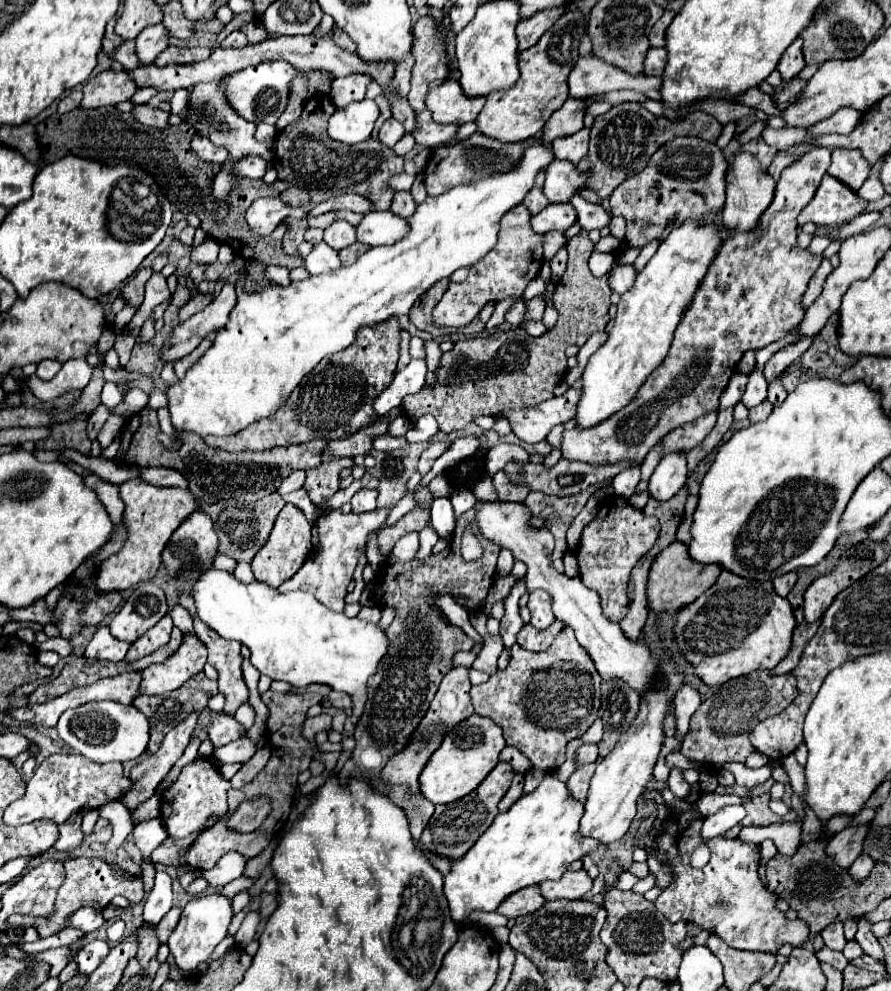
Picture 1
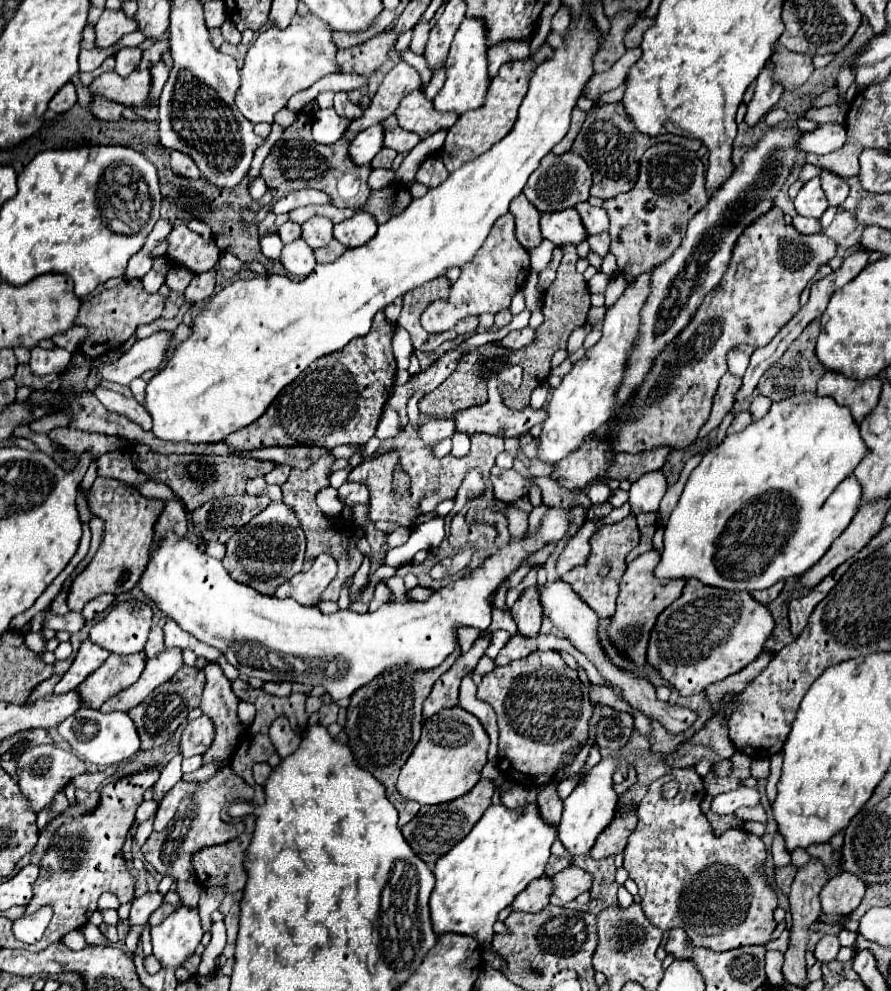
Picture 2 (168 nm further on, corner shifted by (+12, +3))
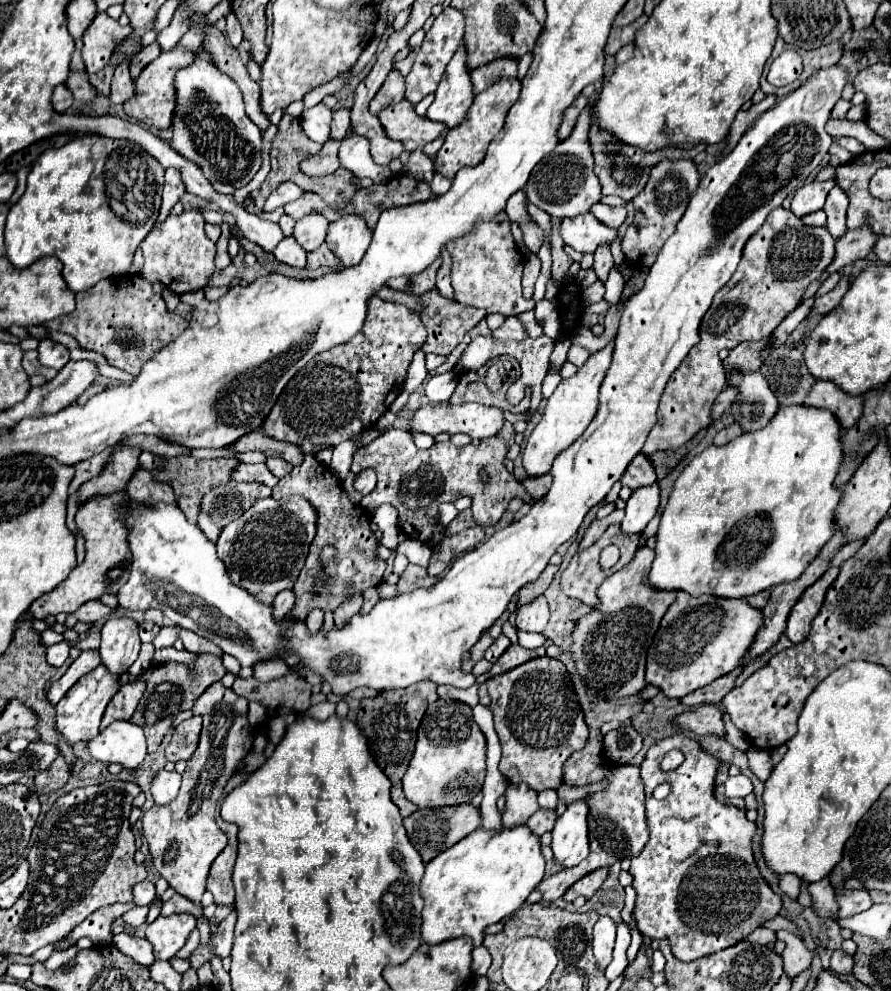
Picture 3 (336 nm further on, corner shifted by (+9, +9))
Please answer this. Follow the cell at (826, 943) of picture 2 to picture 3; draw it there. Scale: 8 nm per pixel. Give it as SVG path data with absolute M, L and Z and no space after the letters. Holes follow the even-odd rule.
M835 950L831 956L831 970L837 974L851 974L853 972L853 958L847 956L843 950Z

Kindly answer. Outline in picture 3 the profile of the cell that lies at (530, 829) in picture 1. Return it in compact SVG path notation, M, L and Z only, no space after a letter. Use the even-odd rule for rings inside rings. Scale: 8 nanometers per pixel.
M527 826L493 834L483 828L469 834L461 844L447 848L439 856L435 856L427 866L421 880L421 898L423 898L423 912L421 912L421 942L433 946L441 944L443 940L453 940L459 936L473 938L475 946L483 944L483 930L489 924L501 922L503 918L511 916L515 910L523 906L527 896L535 890L535 886L543 880L545 860L541 856L541 842L539 836L533 836Z

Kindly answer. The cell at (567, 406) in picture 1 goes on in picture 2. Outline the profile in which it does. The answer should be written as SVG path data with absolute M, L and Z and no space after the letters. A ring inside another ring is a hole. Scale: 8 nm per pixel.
M519 365L507 366L499 372L496 376L490 376L487 384L488 400L480 406L474 406L474 408L468 408L468 410L462 410L456 414L456 430L460 432L466 432L466 434L474 434L474 432L486 432L486 434L494 434L494 436L500 436L500 438L520 438L522 434L530 432L532 426L536 424L542 424L546 418L548 418L548 412L546 408L538 408L534 410L532 406L526 406L524 410L512 410L504 404L500 388L502 385L510 384L511 387L516 390L520 387L522 382L522 368Z

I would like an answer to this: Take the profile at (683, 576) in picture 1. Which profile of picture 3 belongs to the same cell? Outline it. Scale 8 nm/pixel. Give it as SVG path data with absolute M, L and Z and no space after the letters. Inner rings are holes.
M641 546L633 560L619 572L607 576L599 586L599 606L579 618L573 630L573 644L569 654L581 676L591 702L609 698L625 698L637 694L645 686L645 656L647 648L659 628L665 610L673 604L677 592L657 592L649 588L649 568L655 552ZM613 648L617 652L613 654Z

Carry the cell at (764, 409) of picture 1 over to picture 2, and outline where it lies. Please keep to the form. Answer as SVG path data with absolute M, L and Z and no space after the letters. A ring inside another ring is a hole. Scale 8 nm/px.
M746 410L746 412L740 412L736 418L734 418L734 422L732 422L732 426L728 428L728 434L732 434L732 432L742 432L742 430L746 430L748 426L750 426L750 422L752 422L752 414L750 414L750 410Z

